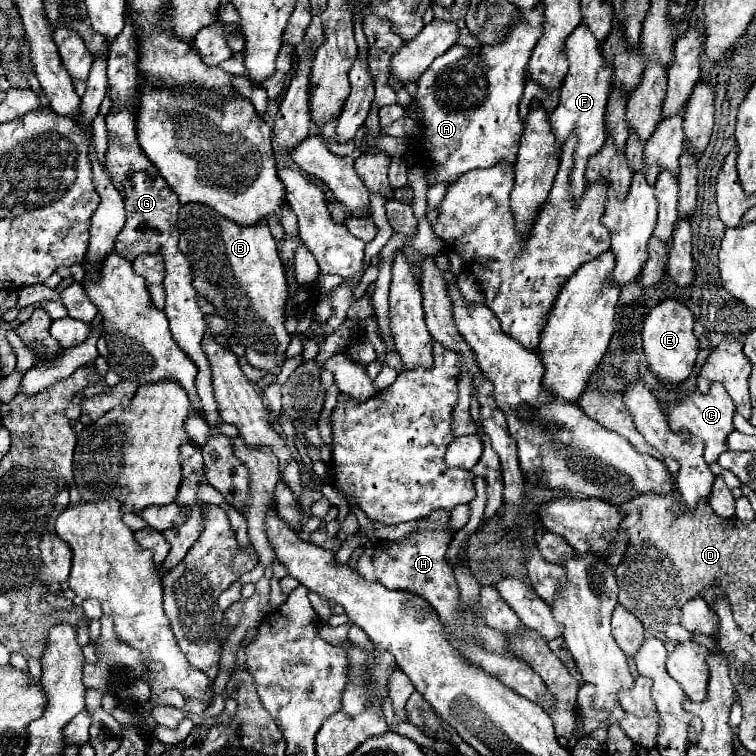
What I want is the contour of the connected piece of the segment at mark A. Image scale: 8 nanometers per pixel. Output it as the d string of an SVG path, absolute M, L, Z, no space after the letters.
M542 1L532 9L518 9L520 15L512 19L512 27L504 41L496 45L480 45L476 49L464 49L462 45L450 47L444 55L436 57L434 63L426 69L426 73L418 79L418 103L424 107L424 121L420 119L420 127L416 133L416 165L422 163L424 171L432 171L438 183L456 181L462 173L478 167L492 167L500 161L514 161L518 153L518 143L524 131L524 123L518 115L518 103L526 85L526 65L532 55L534 45L538 43L544 27L544 9Z

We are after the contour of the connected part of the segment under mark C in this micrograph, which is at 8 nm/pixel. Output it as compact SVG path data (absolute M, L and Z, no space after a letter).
M712 383L708 393L692 391L684 399L674 401L674 403L664 403L664 411L668 417L668 425L672 431L684 433L684 435L694 435L704 441L704 459L706 463L714 463L718 455L726 449L726 439L728 433L734 429L732 427L732 417L734 417L734 403L730 395L726 393L722 383Z

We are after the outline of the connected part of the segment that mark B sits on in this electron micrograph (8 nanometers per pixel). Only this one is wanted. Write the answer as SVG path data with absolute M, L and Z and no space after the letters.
M188 203L180 207L178 229L180 251L190 261L194 289L204 293L218 315L228 321L234 339L246 349L248 363L278 375L290 343L290 333L284 329L288 285L268 225L258 223L244 227L222 217L208 205Z

